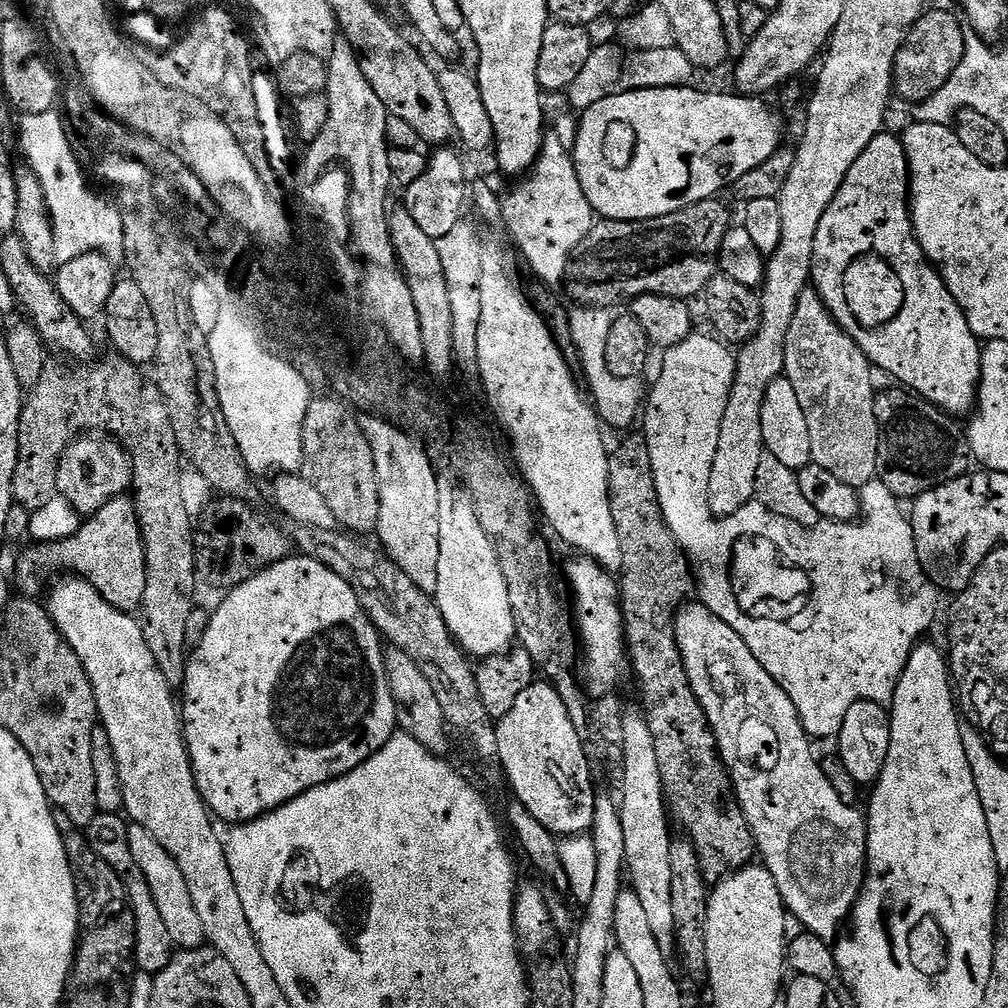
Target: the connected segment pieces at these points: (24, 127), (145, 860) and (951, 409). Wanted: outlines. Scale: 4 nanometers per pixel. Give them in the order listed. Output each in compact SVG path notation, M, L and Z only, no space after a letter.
M53 110L25 116L18 124L20 146L28 159L25 160L27 167L42 182L44 201L54 230L57 261L73 260L87 252L103 252L109 258L123 257L126 241L124 220L114 205L107 204L98 193L92 192L80 169L77 149L72 140L68 141L70 132L66 120L64 122L58 113L59 111Z
M129 823L130 850L134 854L134 862L142 869L142 874L150 886L150 894L154 894L154 903L158 906L158 914L166 921L166 927L170 930L170 938L177 949L202 948L206 941L202 922L198 918L198 910L194 910L194 898L190 898L190 886L186 886L186 878L182 870L178 870L178 862L166 854L162 842L146 830L146 826L138 826Z
M885 130L858 154L858 162L850 166L850 174L842 182L838 194L834 194L834 202L826 206L826 214L822 214L822 222L818 222L818 234L814 234L814 254L812 255L812 278L811 287L816 289L816 293L822 298L822 302L830 310L830 314L858 342L862 354L871 362L873 368L886 370L886 374L897 385L903 386L907 391L927 400L935 408L942 412L960 418L963 412L968 413L975 407L980 391L980 354L982 351L981 341L970 330L966 322L966 314L958 306L954 294L946 286L946 282L940 277L939 272L933 268L928 261L928 255L922 250L922 246L916 240L916 232L912 229L912 214L910 211L910 181L908 179L908 159L904 149L903 139L899 135L891 136L891 131Z

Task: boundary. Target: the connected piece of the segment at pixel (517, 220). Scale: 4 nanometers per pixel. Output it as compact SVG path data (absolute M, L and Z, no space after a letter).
M555 132L547 133L543 146L540 148L539 157L529 169L527 176L519 179L516 183L518 184L507 195L504 194L501 199L503 206L501 223L503 227L506 226L533 272L544 283L559 287L563 283L572 252L582 242L582 239L586 238L586 234L596 223L595 212L578 180L577 166L573 162L571 149L562 145Z

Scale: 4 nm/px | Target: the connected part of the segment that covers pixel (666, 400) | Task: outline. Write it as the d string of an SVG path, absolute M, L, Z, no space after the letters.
M693 334L678 346L667 349L663 353L664 369L646 396L642 435L650 450L658 502L662 506L666 526L670 526L670 534L674 534L678 546L691 563L694 584L702 603L718 614L718 618L722 618L722 622L726 622L726 626L730 626L746 646L750 646L750 654L762 662L762 670L766 670L766 674L770 674L770 678L790 694L790 702L794 702L809 737L836 738L854 702L869 700L875 704L891 705L912 649L927 637L924 635L928 627L936 620L941 593L920 565L912 522L905 509L904 512L900 509L901 501L877 478L859 489L862 509L859 520L850 524L824 520L814 526L816 532L800 532L800 540L776 540L792 561L803 565L812 575L815 601L811 609L797 619L782 622L760 622L758 618L742 612L733 577L731 580L724 576L724 568L734 564L735 542L728 540L728 532L732 532L732 528L728 528L728 524L716 524L720 517L714 515L708 505L710 466L718 450L722 418L736 377L736 356L727 343L709 335Z

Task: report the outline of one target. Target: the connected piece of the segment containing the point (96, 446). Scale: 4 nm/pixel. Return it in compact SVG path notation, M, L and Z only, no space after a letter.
M88 434L68 445L58 466L56 490L70 501L81 517L93 516L106 502L125 495L132 486L132 457L118 440L100 434Z

